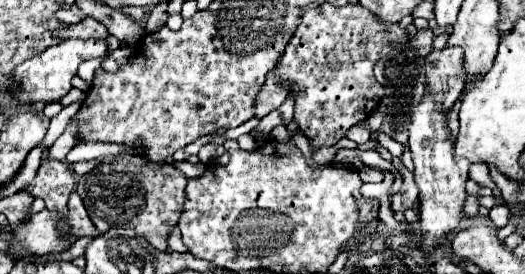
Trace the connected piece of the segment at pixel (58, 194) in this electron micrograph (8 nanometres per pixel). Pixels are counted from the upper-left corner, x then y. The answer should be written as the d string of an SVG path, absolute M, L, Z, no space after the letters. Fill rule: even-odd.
M42 160L41 165L30 185L24 187L32 197L40 197L46 203L48 211L66 213L68 195L74 189L74 171L64 161Z

